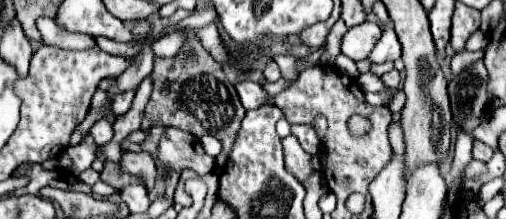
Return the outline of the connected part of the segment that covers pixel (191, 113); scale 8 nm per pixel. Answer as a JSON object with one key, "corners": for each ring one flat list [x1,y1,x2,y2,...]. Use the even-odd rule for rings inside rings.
{"corners":[[191,38,177,56,173,58,155,56,151,78,153,78,153,94,147,102,145,114,159,126,175,126,179,130,195,134,197,138,201,138,207,132,211,136,217,136,223,144,223,150,215,158,215,166,217,170,223,170,227,156,233,148,233,142,237,138,241,120,245,116,245,108,241,106,235,86,229,74,223,70,223,66,211,58,211,54,201,46,199,38],[187,50,195,52,195,60,191,64,183,62,183,54]]}

